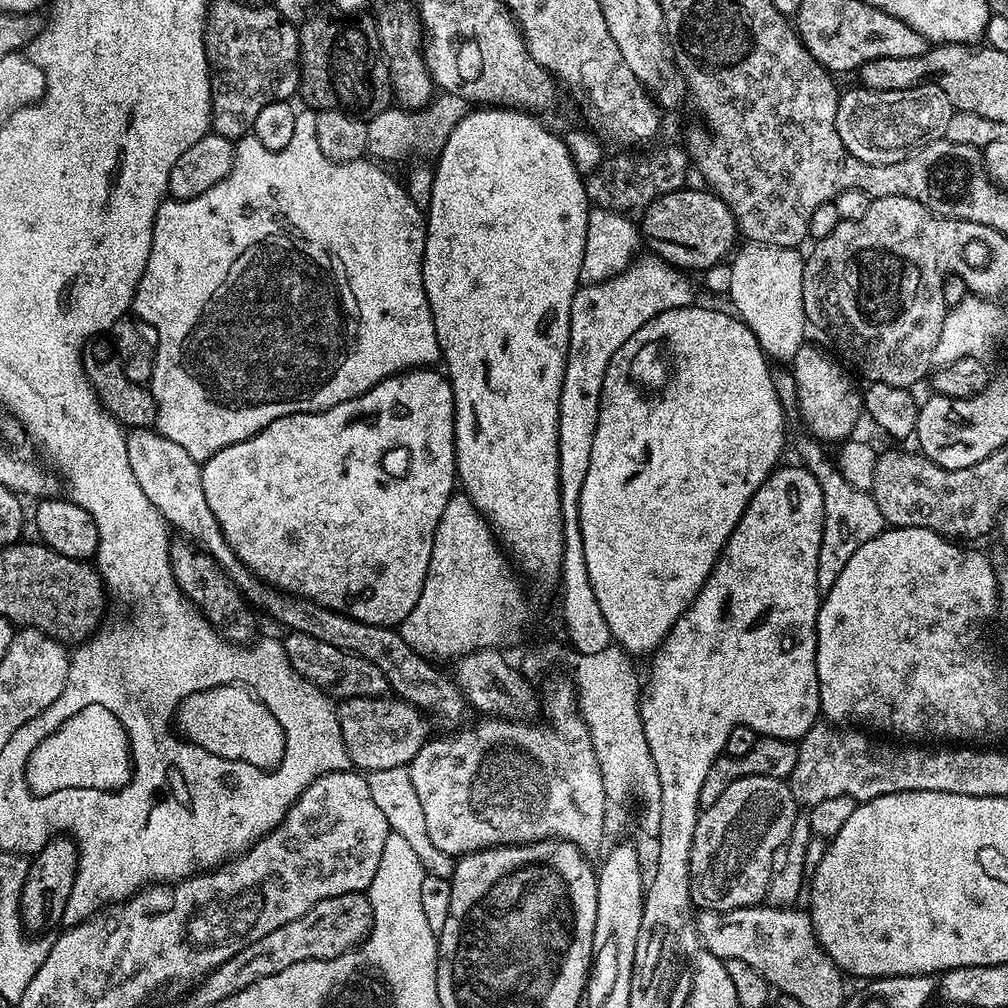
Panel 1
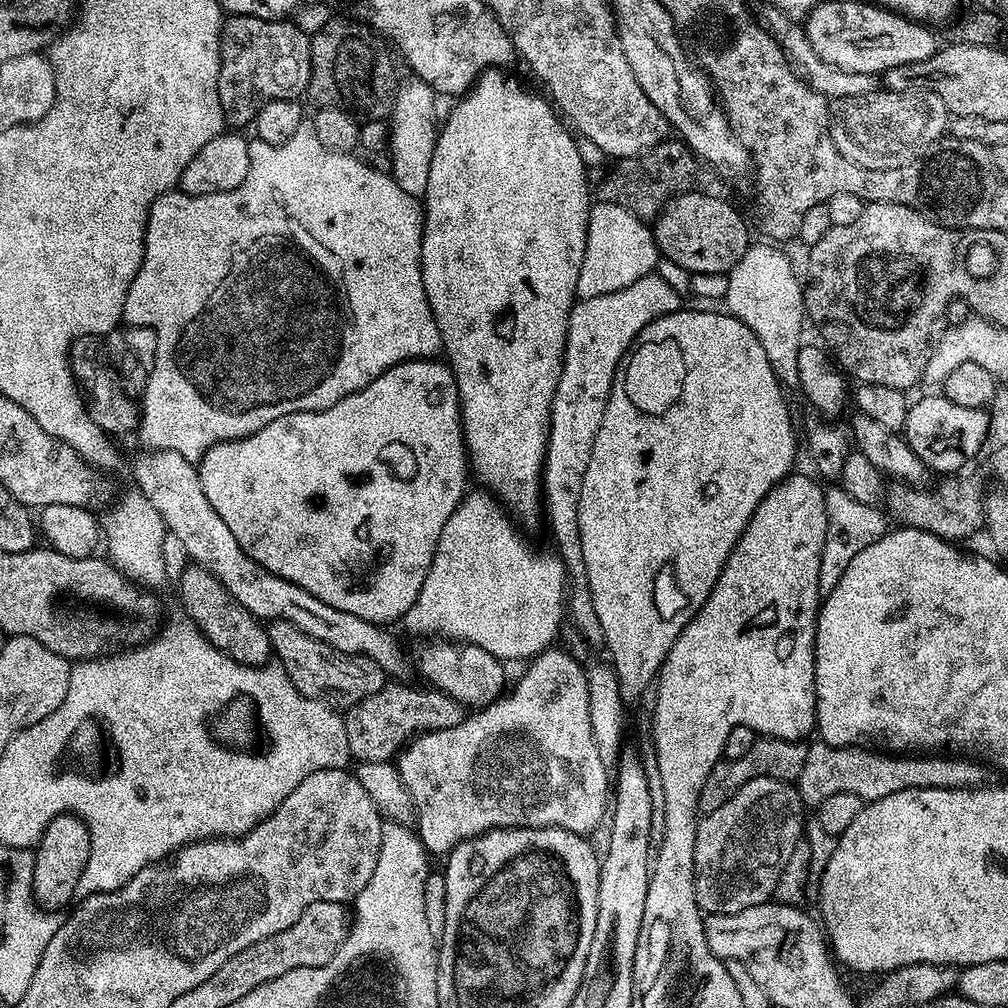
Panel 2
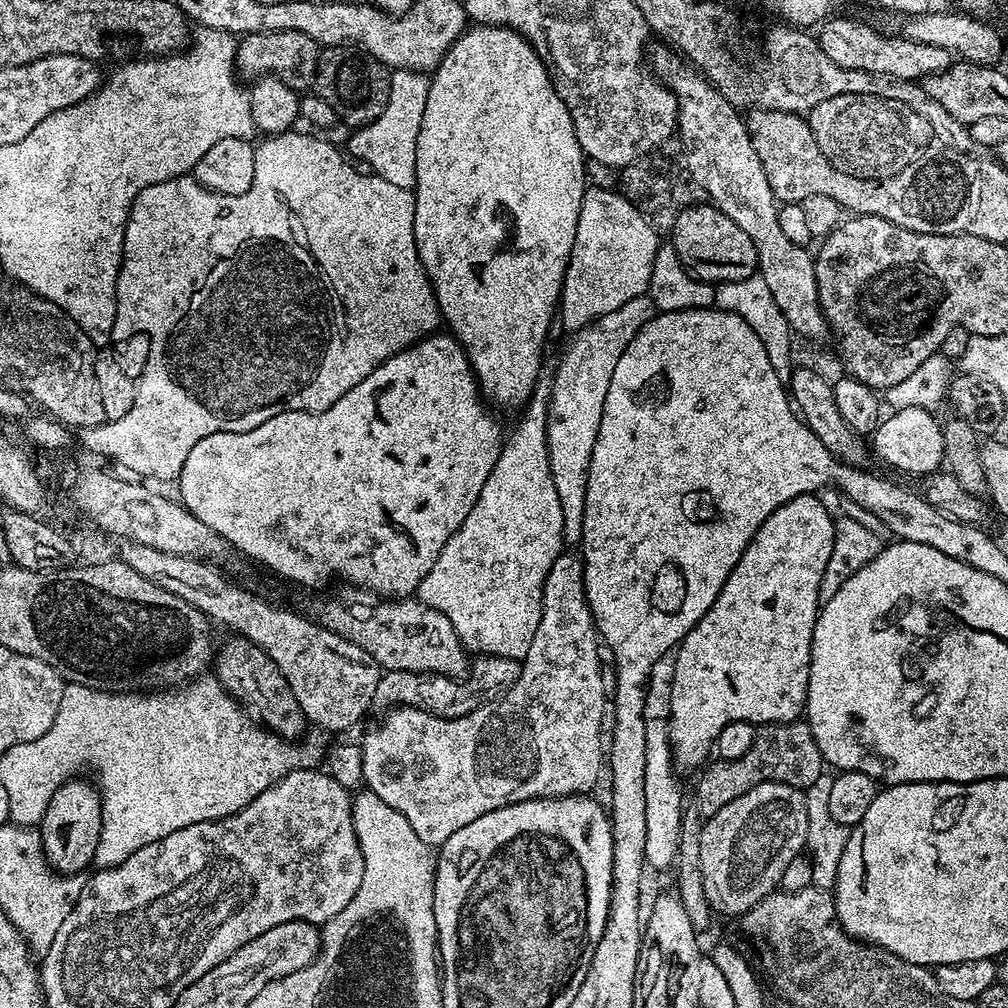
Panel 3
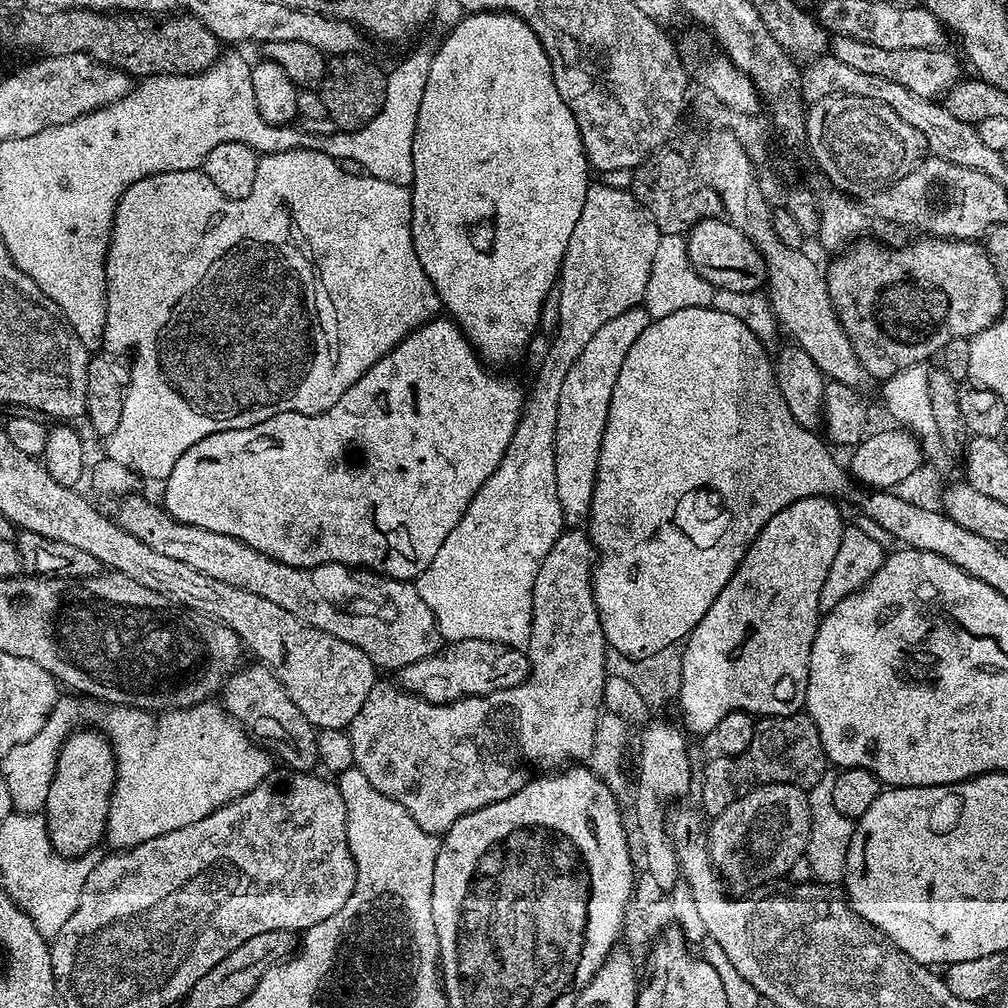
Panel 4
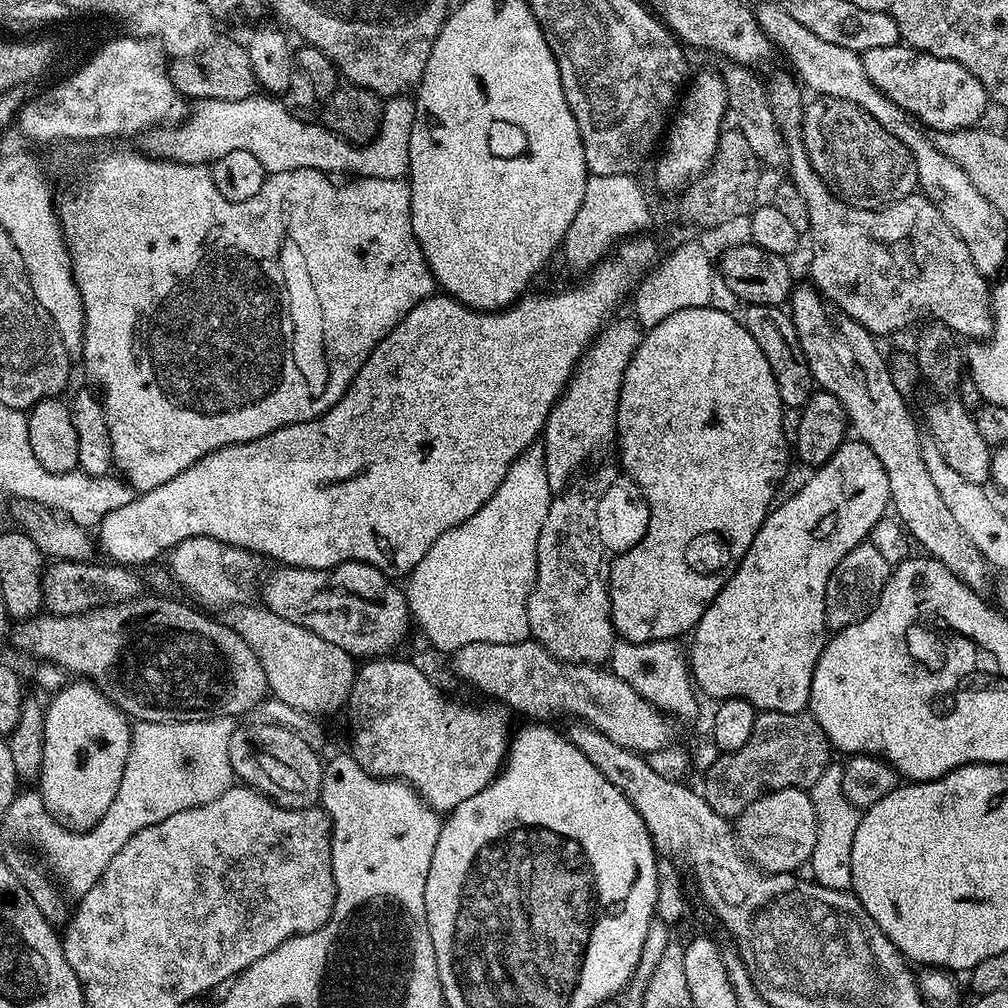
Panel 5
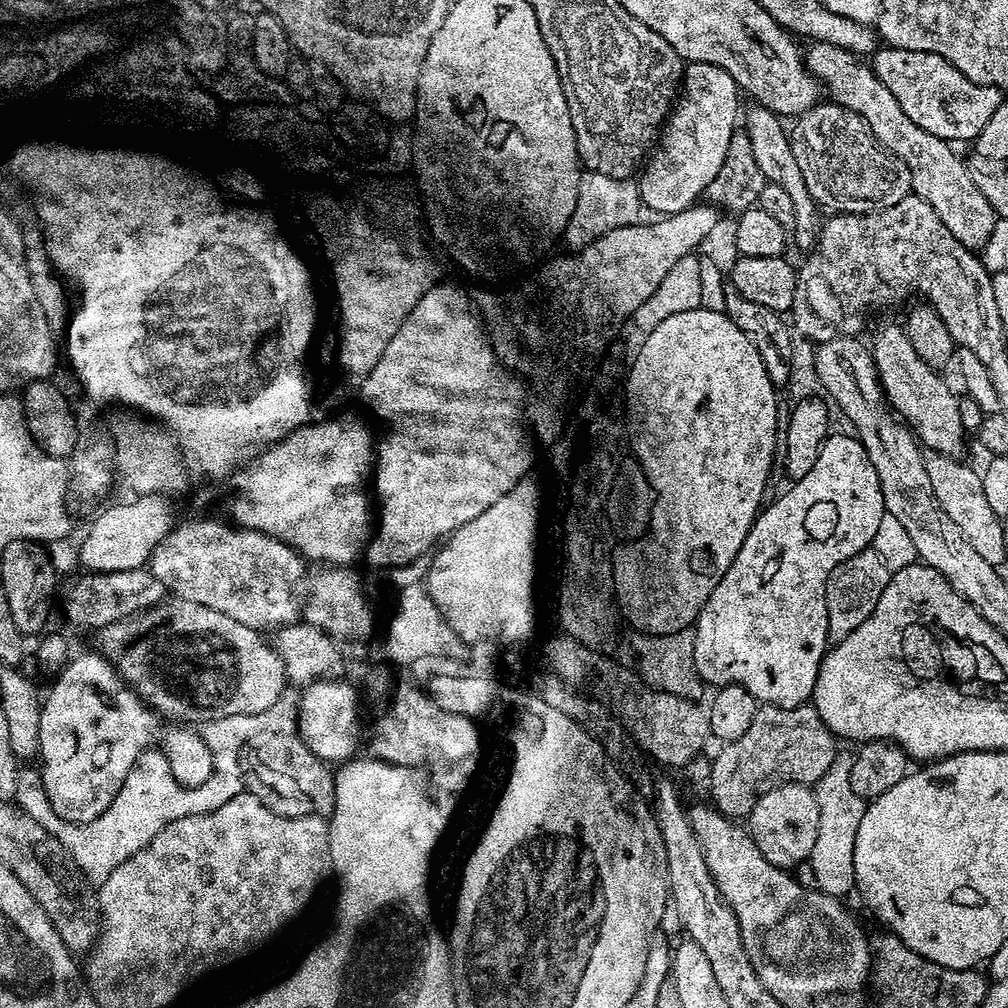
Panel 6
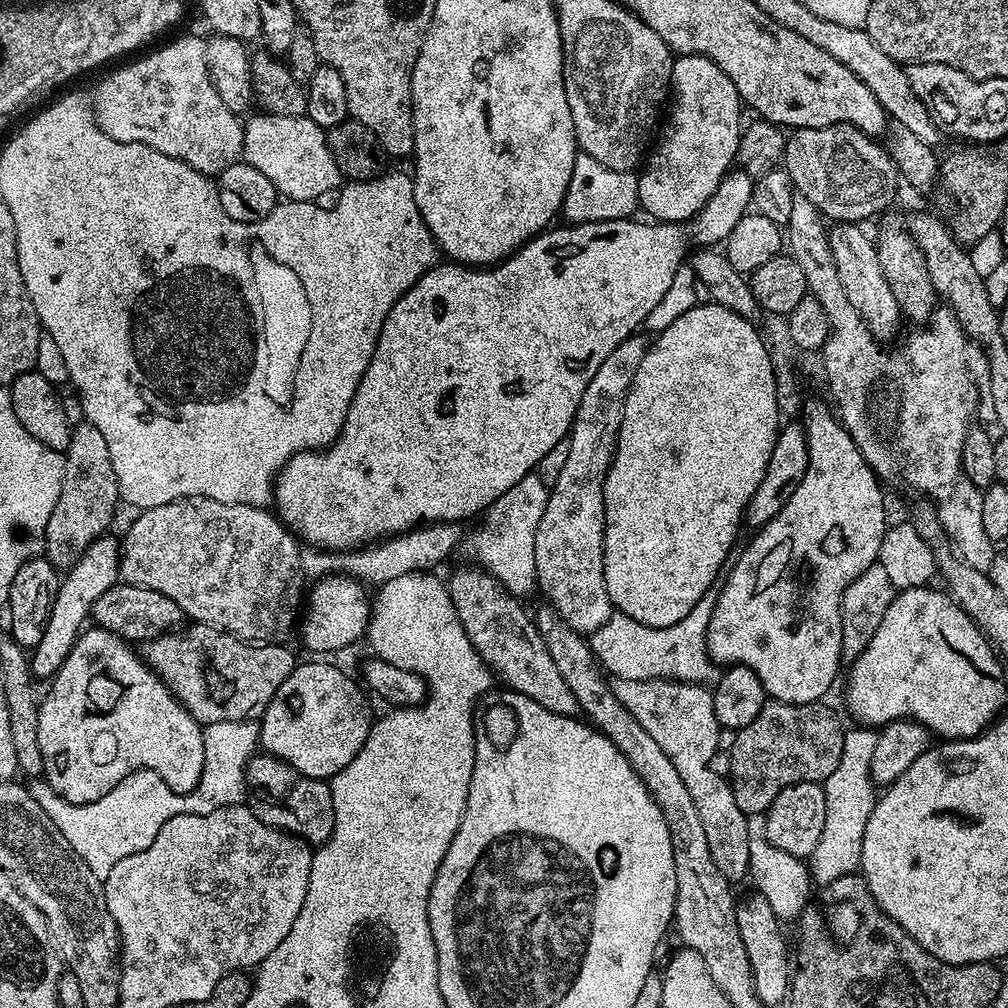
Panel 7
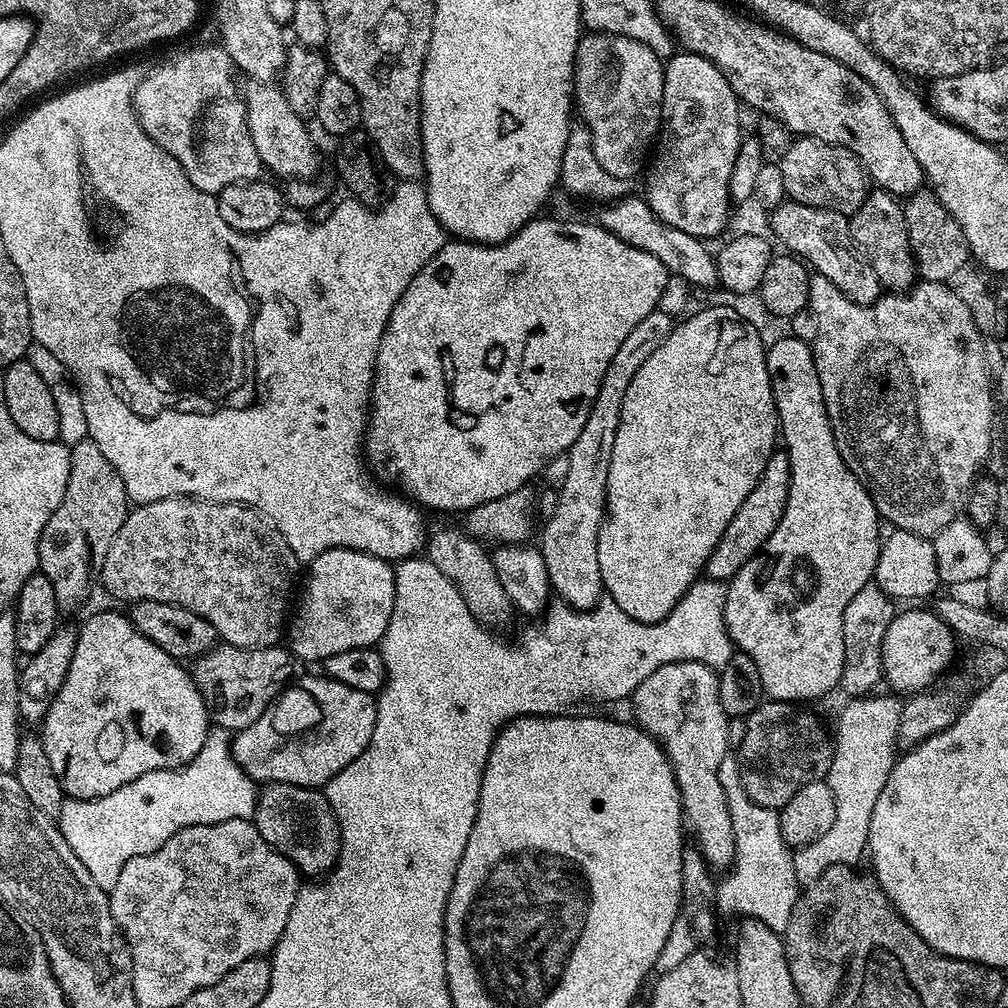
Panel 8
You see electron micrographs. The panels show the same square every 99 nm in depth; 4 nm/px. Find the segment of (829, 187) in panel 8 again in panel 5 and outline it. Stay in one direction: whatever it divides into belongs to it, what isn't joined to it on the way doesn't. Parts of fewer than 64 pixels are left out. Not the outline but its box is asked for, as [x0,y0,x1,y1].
[804,96,919,206]

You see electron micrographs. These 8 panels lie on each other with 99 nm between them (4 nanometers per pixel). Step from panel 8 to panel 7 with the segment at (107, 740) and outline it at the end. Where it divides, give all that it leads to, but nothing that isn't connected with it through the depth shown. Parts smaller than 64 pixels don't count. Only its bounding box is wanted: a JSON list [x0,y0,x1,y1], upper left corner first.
[38,626,204,805]

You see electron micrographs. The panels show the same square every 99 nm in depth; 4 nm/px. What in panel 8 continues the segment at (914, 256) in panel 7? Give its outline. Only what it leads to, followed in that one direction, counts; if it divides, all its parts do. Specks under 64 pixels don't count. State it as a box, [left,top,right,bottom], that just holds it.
[851,191,916,292]

